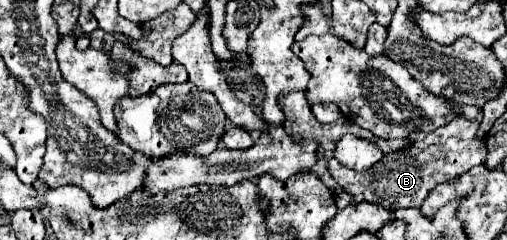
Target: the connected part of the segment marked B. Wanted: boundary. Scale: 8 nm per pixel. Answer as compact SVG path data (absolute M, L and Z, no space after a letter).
M458 106L462 112L458 118L454 118L444 128L438 128L436 132L428 136L420 136L416 144L410 144L410 148L404 148L402 152L386 154L376 166L372 166L366 172L348 170L346 166L340 166L336 158L328 162L332 178L352 196L352 204L370 202L378 204L386 210L398 210L398 208L420 208L426 196L442 182L450 182L466 174L470 168L484 164L486 160L486 146L478 138L478 122L482 120L482 112L476 106Z

